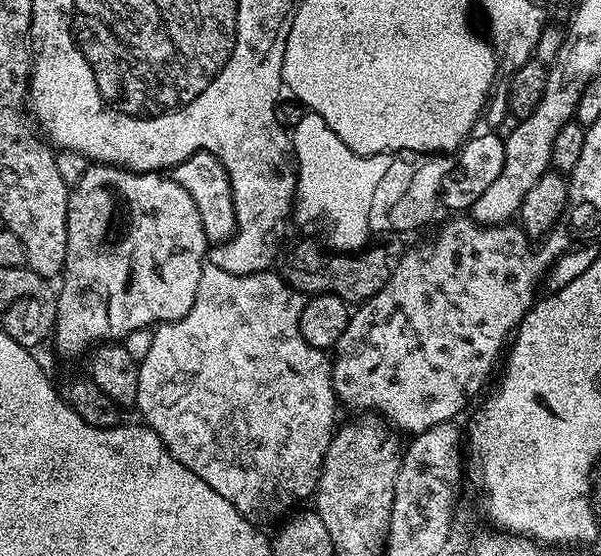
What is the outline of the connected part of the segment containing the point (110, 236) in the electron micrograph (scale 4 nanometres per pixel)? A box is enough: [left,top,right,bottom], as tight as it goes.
[55,163,209,359]

